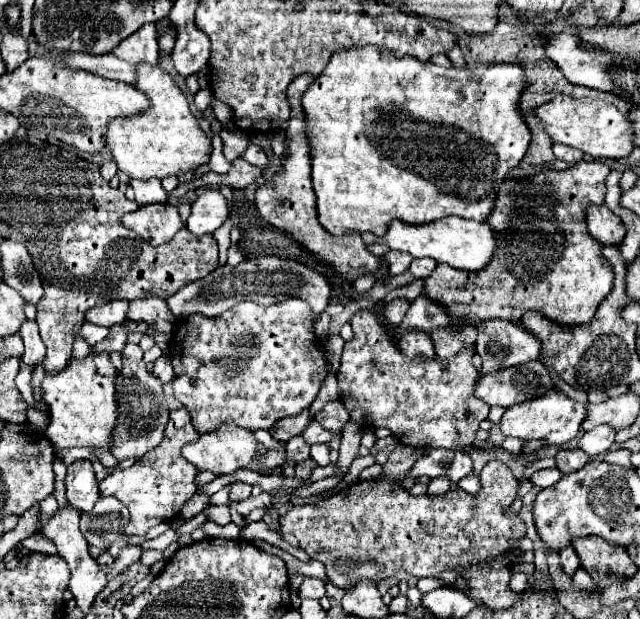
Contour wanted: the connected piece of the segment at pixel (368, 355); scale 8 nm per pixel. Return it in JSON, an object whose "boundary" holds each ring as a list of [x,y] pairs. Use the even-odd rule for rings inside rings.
{"boundary":[[[357,311],[351,319],[353,339],[345,343],[337,373],[341,401],[351,421],[359,425],[387,427],[405,445],[431,445],[465,451],[477,439],[479,423],[487,419],[489,405],[473,395],[477,369],[471,359],[475,347],[465,347],[451,361],[409,359],[387,335],[373,311]]]}

